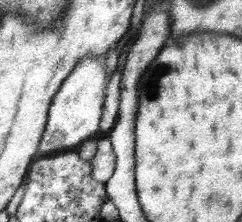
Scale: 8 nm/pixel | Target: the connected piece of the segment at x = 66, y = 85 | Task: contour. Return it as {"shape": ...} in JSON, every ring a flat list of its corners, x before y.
{"shape":[[98,58,82,59,62,83,61,90,53,99,53,104,49,108,48,126,45,128,36,159,44,157,45,154,72,150,72,146,90,140,90,136,98,130,100,112,104,112,104,88,108,88,104,62,98,62]]}

